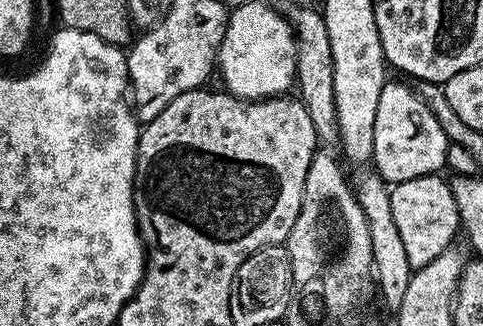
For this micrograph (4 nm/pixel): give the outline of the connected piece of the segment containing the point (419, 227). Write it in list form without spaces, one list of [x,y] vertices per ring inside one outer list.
[[[440,174],[415,177],[411,181],[392,184],[389,196],[391,197],[391,213],[395,226],[399,229],[399,237],[407,252],[407,261],[413,268],[431,265],[439,253],[448,247],[454,246],[453,239],[462,230],[459,209],[455,205],[452,186],[441,180]]]

